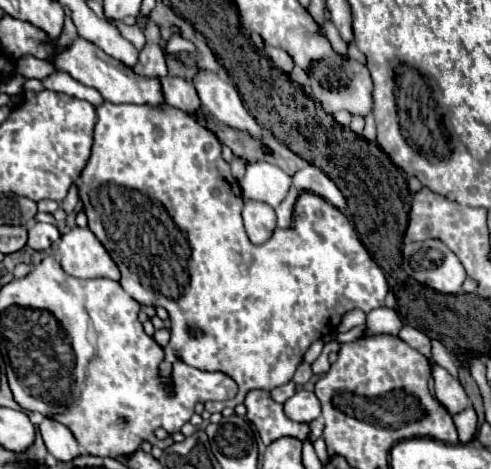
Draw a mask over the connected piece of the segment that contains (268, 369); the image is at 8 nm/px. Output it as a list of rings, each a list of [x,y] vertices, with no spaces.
[[[105,101],[101,107],[97,107],[93,149],[91,149],[91,157],[89,157],[85,169],[81,171],[81,179],[77,183],[77,189],[79,189],[79,199],[83,203],[83,211],[89,219],[89,229],[103,243],[103,247],[107,249],[111,259],[117,263],[117,267],[121,271],[119,283],[127,291],[127,295],[131,295],[141,305],[165,307],[169,311],[171,341],[165,347],[165,359],[171,363],[183,361],[191,367],[201,367],[205,371],[223,371],[229,377],[233,377],[235,383],[239,385],[239,393],[235,395],[235,399],[209,401],[205,405],[205,409],[209,413],[217,413],[217,411],[223,411],[225,407],[235,407],[235,405],[243,403],[245,395],[251,389],[271,391],[273,387],[285,385],[287,381],[291,381],[291,377],[293,377],[297,365],[303,361],[303,355],[309,349],[309,345],[313,341],[325,337],[327,333],[333,333],[335,327],[339,325],[343,313],[347,313],[355,307],[369,313],[371,309],[381,307],[385,301],[385,295],[387,295],[385,281],[387,279],[385,279],[383,269],[377,267],[377,263],[373,263],[373,259],[369,257],[369,253],[365,251],[361,241],[357,239],[357,231],[353,229],[349,219],[339,209],[335,209],[331,203],[321,199],[319,195],[311,192],[301,193],[295,203],[291,227],[289,229],[275,229],[275,233],[271,235],[271,239],[267,243],[263,243],[263,247],[253,245],[247,239],[247,233],[245,233],[243,221],[241,221],[241,207],[243,207],[241,187],[235,181],[235,177],[231,175],[229,165],[221,157],[221,143],[217,141],[217,137],[209,129],[205,129],[201,123],[197,123],[197,119],[193,119],[191,115],[187,115],[181,109],[175,109],[171,105],[161,105],[161,107],[115,105],[115,103]]]

